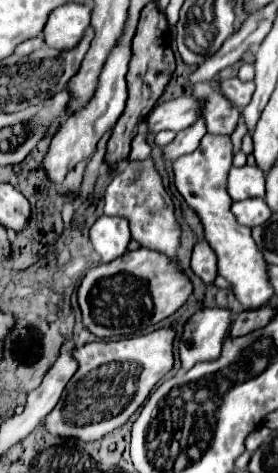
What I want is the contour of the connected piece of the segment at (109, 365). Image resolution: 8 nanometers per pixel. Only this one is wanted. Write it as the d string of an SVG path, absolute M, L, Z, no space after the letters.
M164 326L164 328L154 330L150 334L128 338L128 340L118 340L118 342L96 340L96 342L90 342L82 348L76 348L74 358L78 360L80 368L66 384L66 390L64 390L58 406L54 408L54 412L50 412L46 416L44 426L48 428L48 432L54 436L62 436L62 438L66 436L66 438L78 438L78 440L92 442L92 440L106 436L114 428L122 426L146 402L154 384L172 368L172 364L174 364L174 338L176 338L176 330L172 326Z

